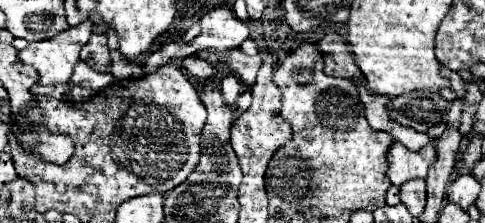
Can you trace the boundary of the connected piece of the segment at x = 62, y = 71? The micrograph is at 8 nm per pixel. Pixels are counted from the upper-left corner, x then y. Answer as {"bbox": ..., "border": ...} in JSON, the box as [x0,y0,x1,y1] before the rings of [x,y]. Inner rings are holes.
{"bbox":[18,21,94,85],"border":[[[84,21],[52,39],[28,43],[28,47],[18,53],[18,57],[22,63],[28,63],[38,71],[40,85],[66,83],[80,59],[80,49],[92,35],[92,29],[94,23]]]}

